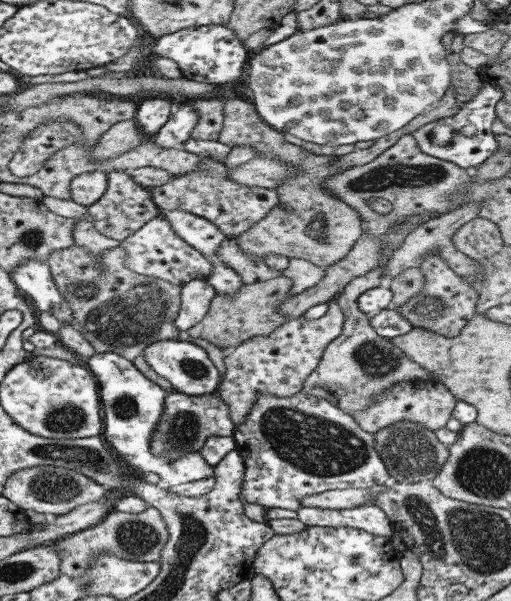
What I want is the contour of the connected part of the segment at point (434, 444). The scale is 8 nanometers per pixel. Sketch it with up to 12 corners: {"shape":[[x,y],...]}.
{"shape":[[421,424],[374,433],[391,480],[430,482],[449,451]]}

